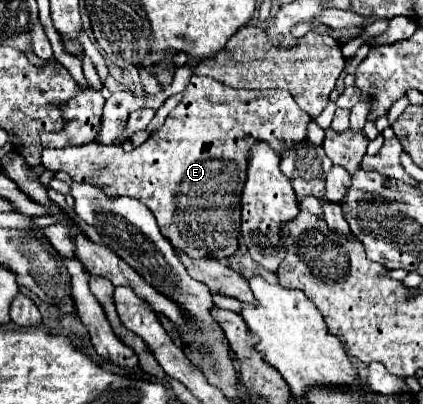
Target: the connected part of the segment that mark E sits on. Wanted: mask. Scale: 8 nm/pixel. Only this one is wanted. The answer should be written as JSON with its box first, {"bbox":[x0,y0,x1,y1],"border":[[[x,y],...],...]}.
{"bbox":[41,77,311,259],"border":[[[191,77],[191,83],[183,93],[183,101],[167,115],[165,125],[157,133],[149,135],[149,139],[131,153],[125,153],[115,145],[89,143],[83,147],[43,149],[41,163],[47,171],[67,171],[67,175],[77,183],[91,181],[95,187],[101,187],[109,199],[127,195],[147,201],[161,233],[173,247],[183,249],[191,259],[225,259],[239,247],[241,191],[247,175],[249,149],[253,143],[265,141],[281,155],[285,147],[293,147],[293,143],[307,139],[307,125],[311,117],[299,109],[289,91],[282,89],[233,89],[211,77]]]}

